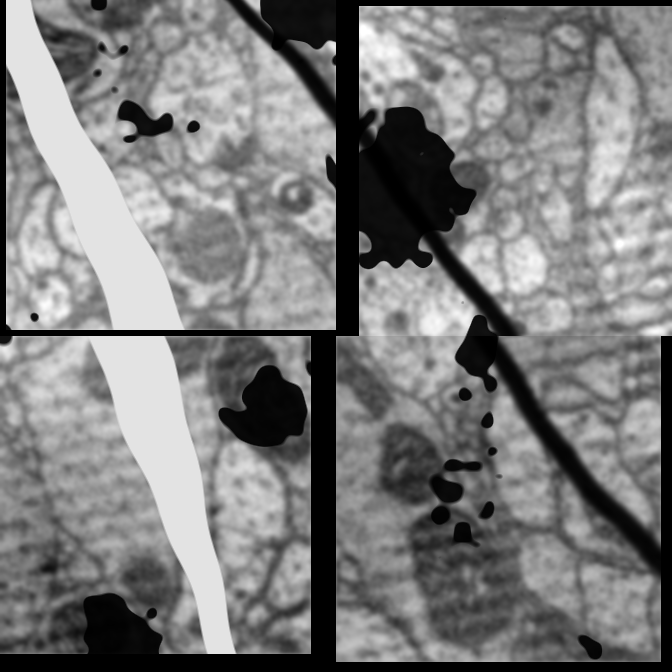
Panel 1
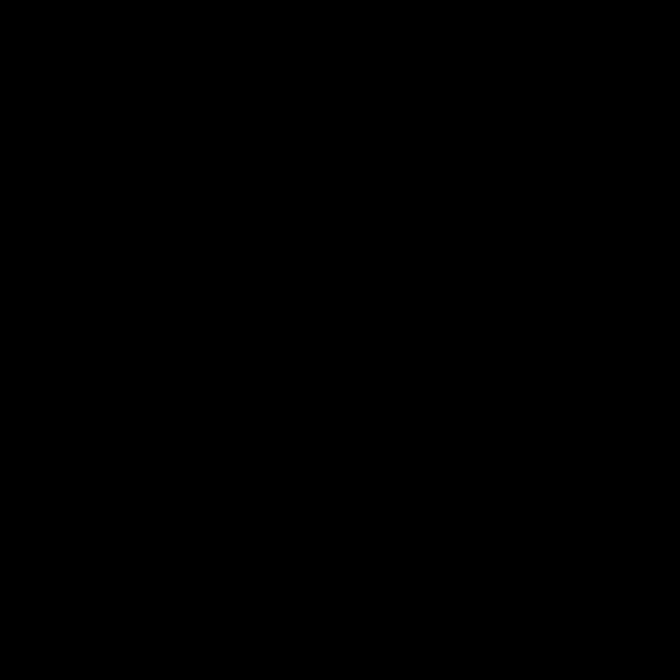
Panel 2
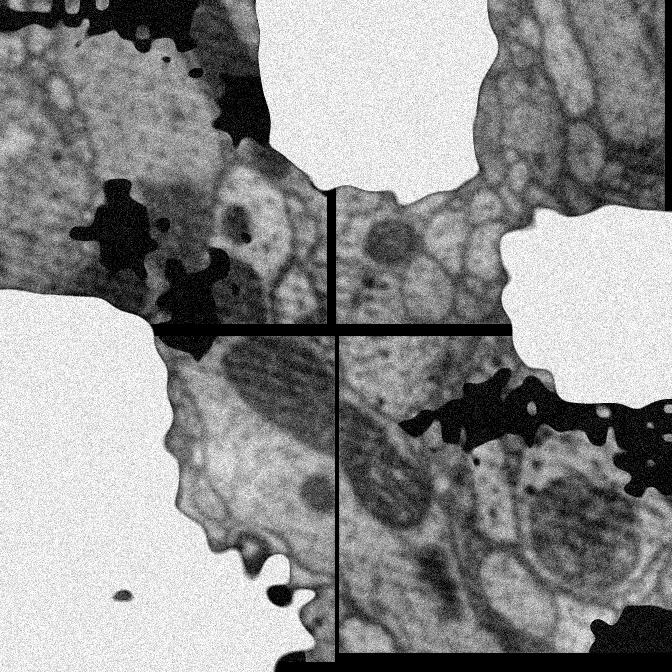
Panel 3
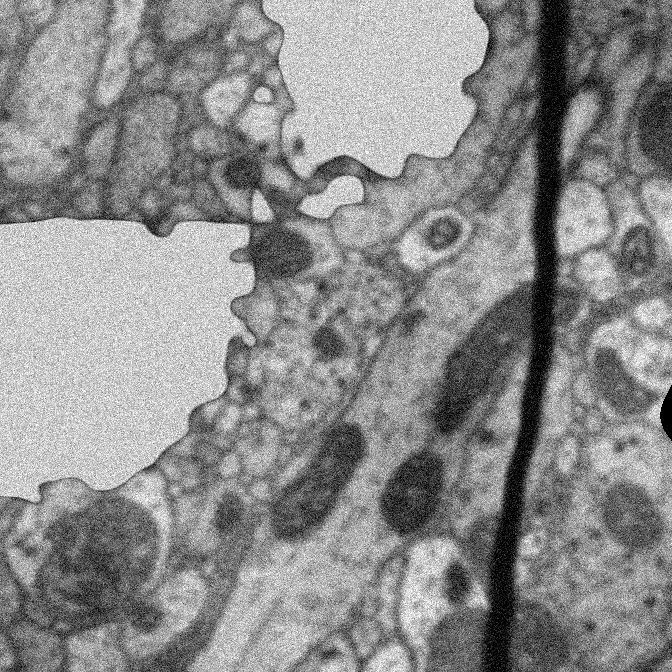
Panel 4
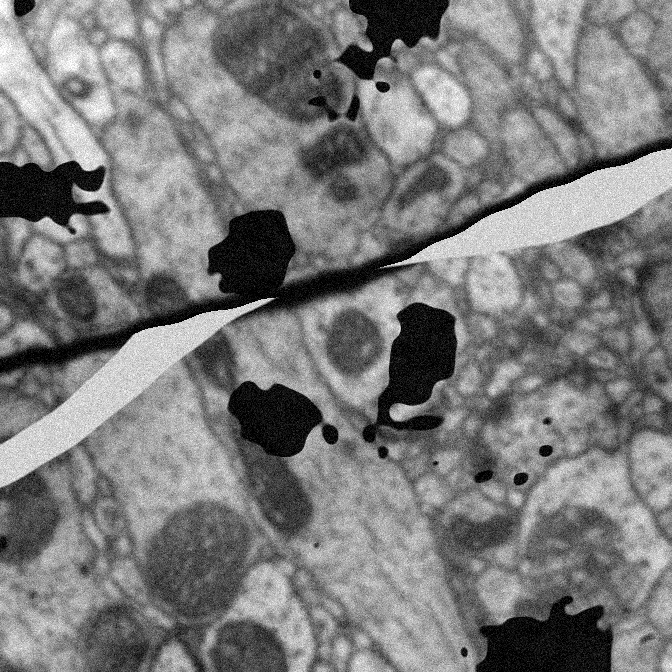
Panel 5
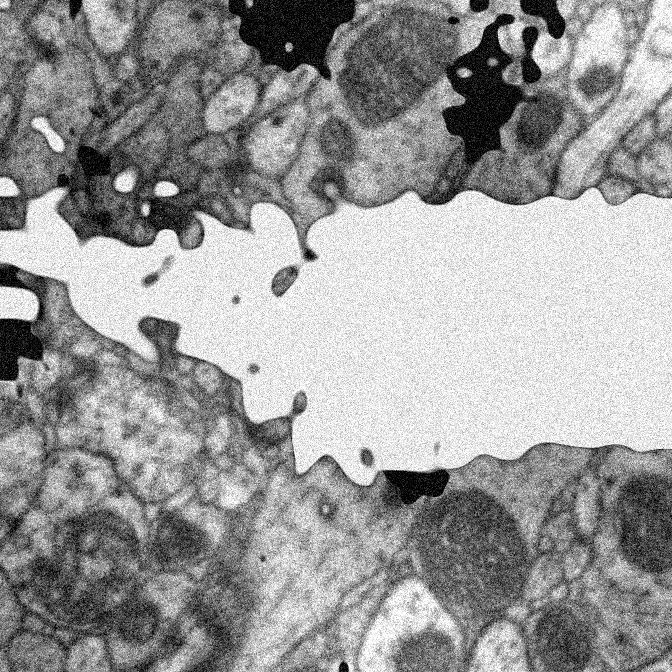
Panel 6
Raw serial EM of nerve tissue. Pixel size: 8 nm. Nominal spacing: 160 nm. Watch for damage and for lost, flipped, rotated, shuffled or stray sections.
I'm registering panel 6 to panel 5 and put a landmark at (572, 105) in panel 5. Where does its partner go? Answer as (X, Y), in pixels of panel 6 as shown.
(99, 98)

